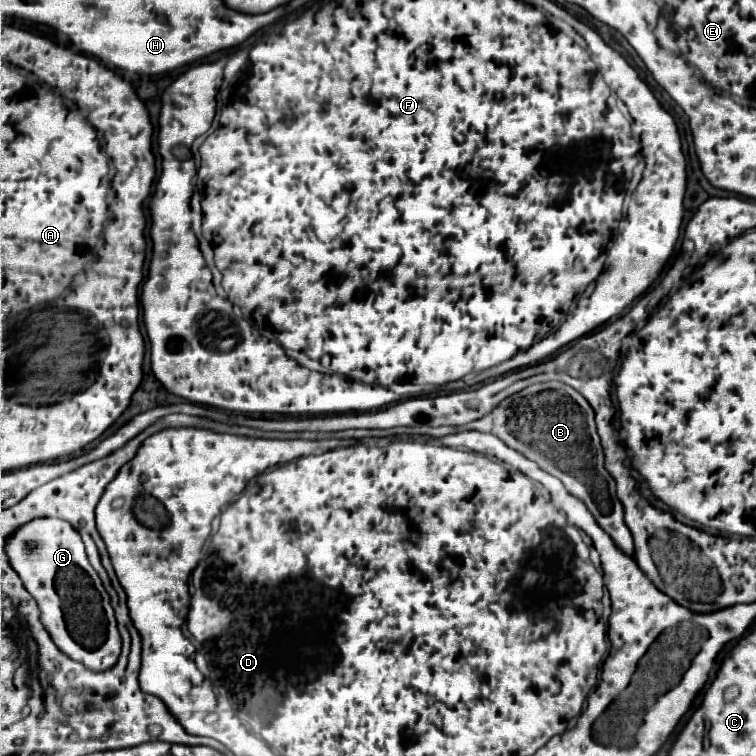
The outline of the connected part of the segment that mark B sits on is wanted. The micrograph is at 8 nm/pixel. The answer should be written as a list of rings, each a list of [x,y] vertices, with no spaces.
[[[559,381],[537,383],[505,399],[499,407],[495,407],[489,415],[485,415],[485,419],[479,419],[477,423],[467,423],[465,427],[439,429],[433,429],[430,425],[396,427],[387,429],[387,435],[390,438],[405,434],[440,438],[451,433],[461,433],[465,429],[493,433],[509,447],[533,459],[541,469],[561,479],[565,489],[585,503],[595,521],[601,525],[605,533],[611,535],[617,547],[633,557],[633,539],[631,531],[623,521],[623,505],[615,495],[615,479],[609,475],[609,471],[605,471],[605,455],[595,427],[595,413],[581,393]]]

